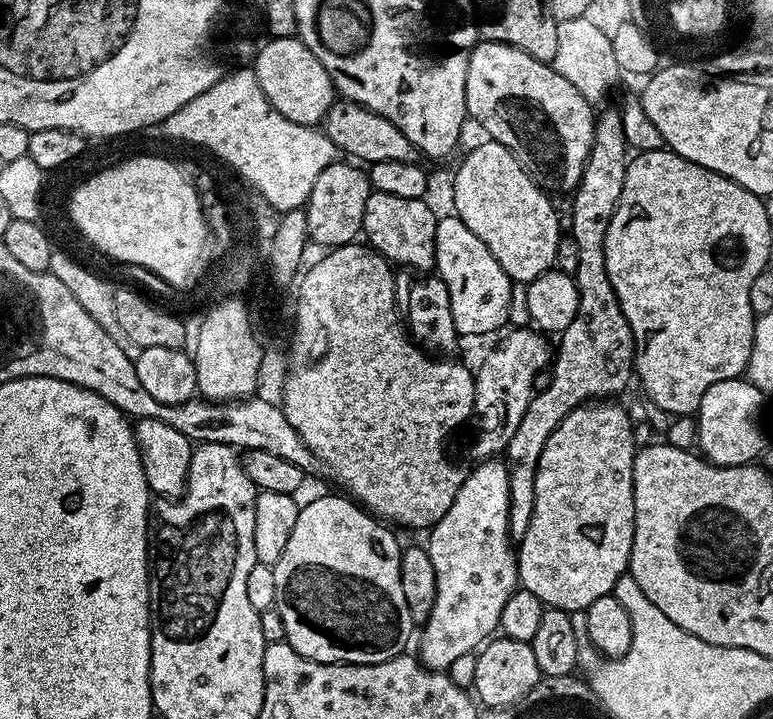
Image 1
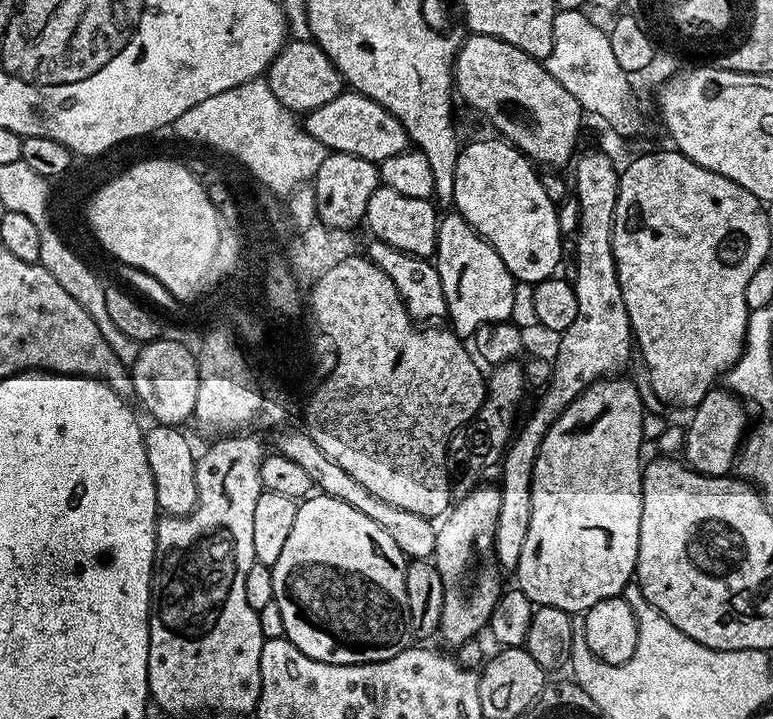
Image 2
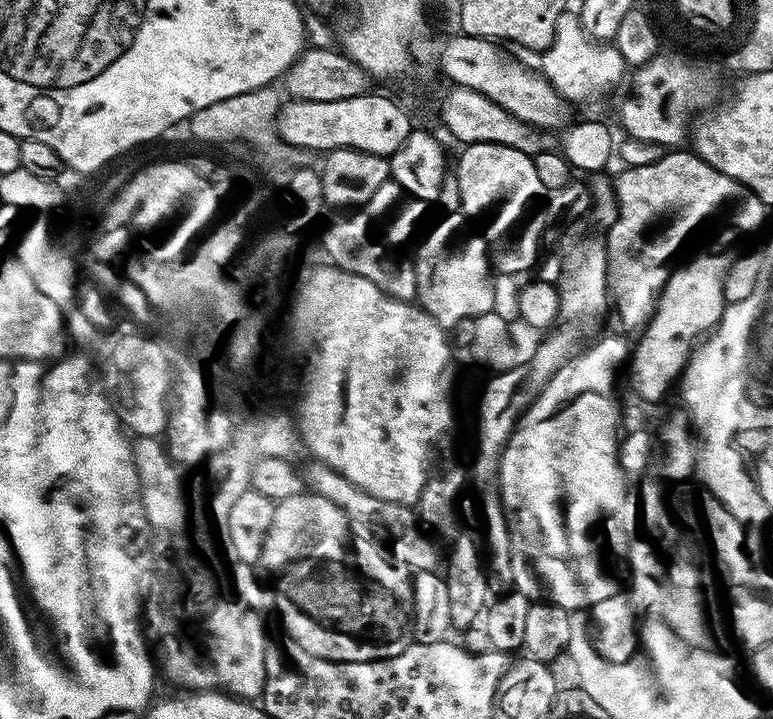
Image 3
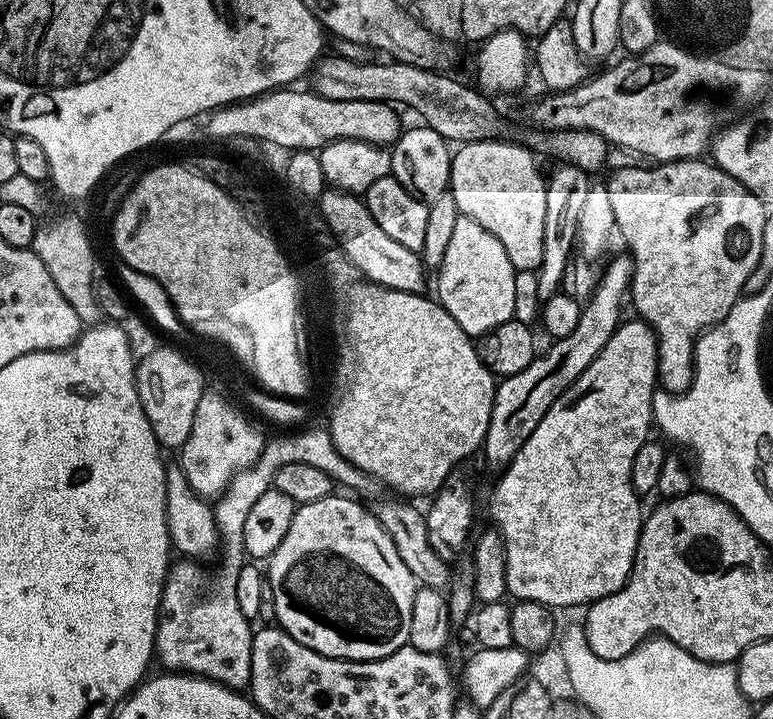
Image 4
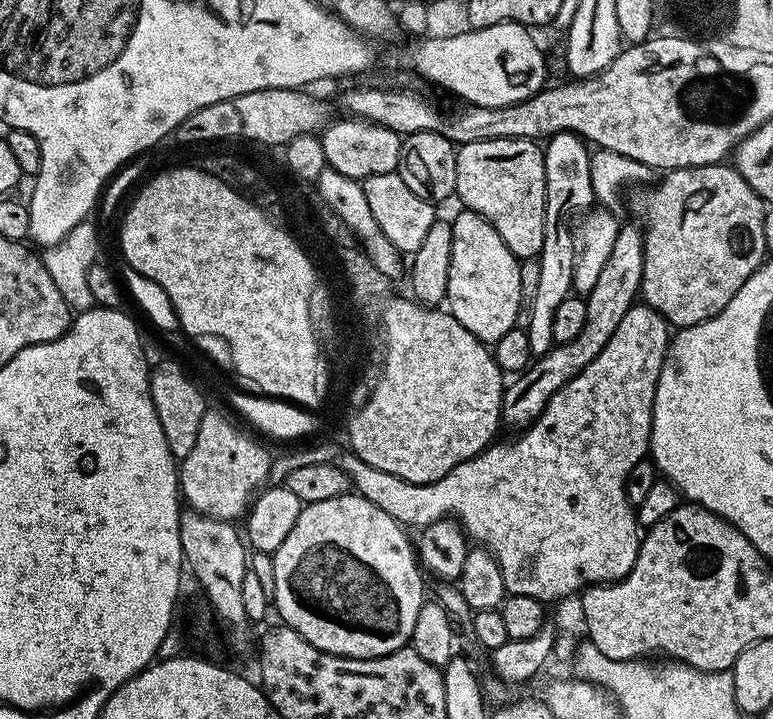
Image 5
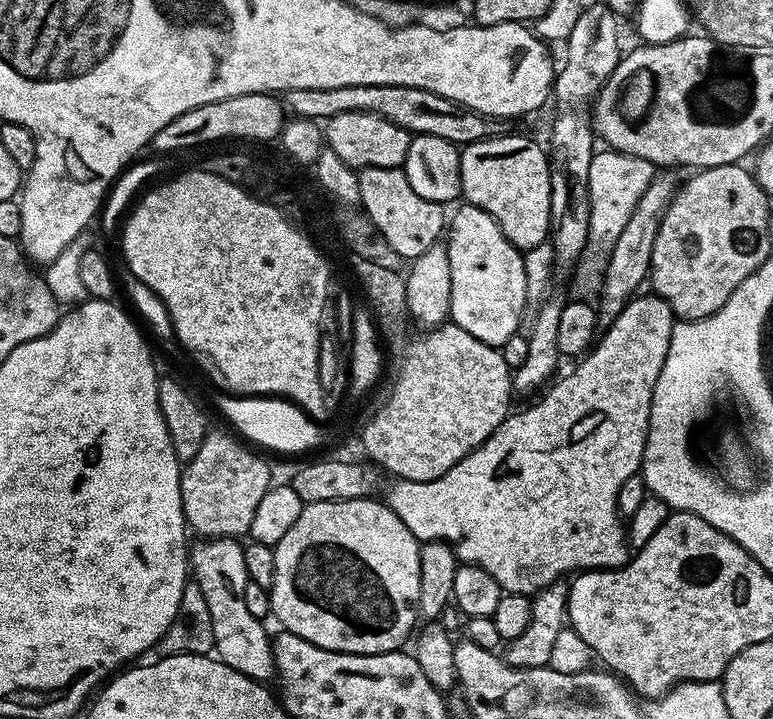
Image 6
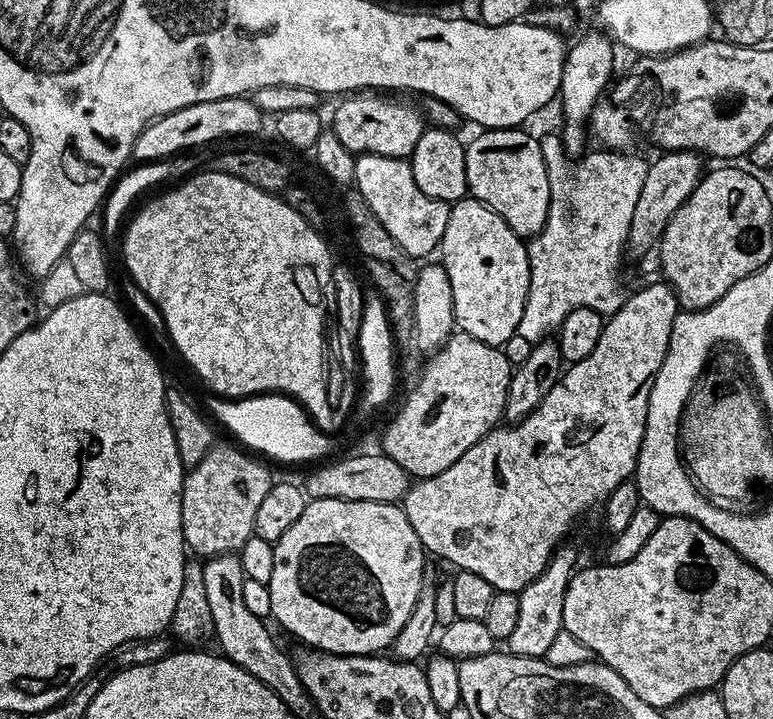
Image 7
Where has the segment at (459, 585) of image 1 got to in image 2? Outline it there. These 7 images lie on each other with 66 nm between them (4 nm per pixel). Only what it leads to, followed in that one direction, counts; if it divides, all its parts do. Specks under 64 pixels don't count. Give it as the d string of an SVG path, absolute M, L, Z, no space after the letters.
M476 488L468 492L451 507L451 510L443 517L442 523L436 530L436 551L434 563L438 574L444 583L444 605L442 606L442 618L440 619L439 639L444 639L451 646L457 646L468 639L475 637L488 623L492 616L494 606L500 600L502 587L492 576L480 576L476 585L467 592L459 588L463 582L472 559L476 556L476 539L479 536L491 537L496 526L496 515L500 505L500 489Z

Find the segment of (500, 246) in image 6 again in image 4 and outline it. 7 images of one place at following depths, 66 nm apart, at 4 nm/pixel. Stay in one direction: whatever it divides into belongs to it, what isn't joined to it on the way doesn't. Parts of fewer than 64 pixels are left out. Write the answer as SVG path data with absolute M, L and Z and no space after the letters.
M458 216L438 274L435 293L438 302L452 315L454 322L462 326L467 336L485 336L490 330L502 326L502 322L513 319L517 271L506 250L502 250L502 242L498 242L490 230L478 226L474 218Z

